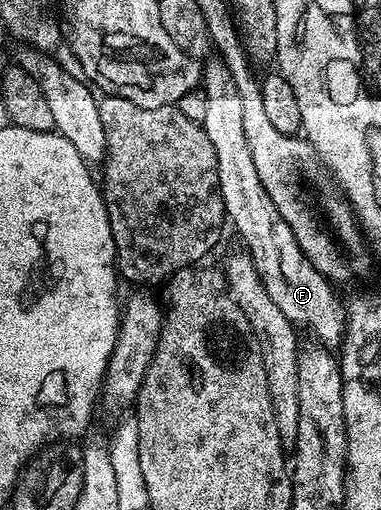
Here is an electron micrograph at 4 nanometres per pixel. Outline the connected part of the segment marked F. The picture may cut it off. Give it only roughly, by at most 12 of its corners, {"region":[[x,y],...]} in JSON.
{"region":[[223,59],[202,67],[225,216],[297,329],[341,346],[346,307],[266,193]]}

